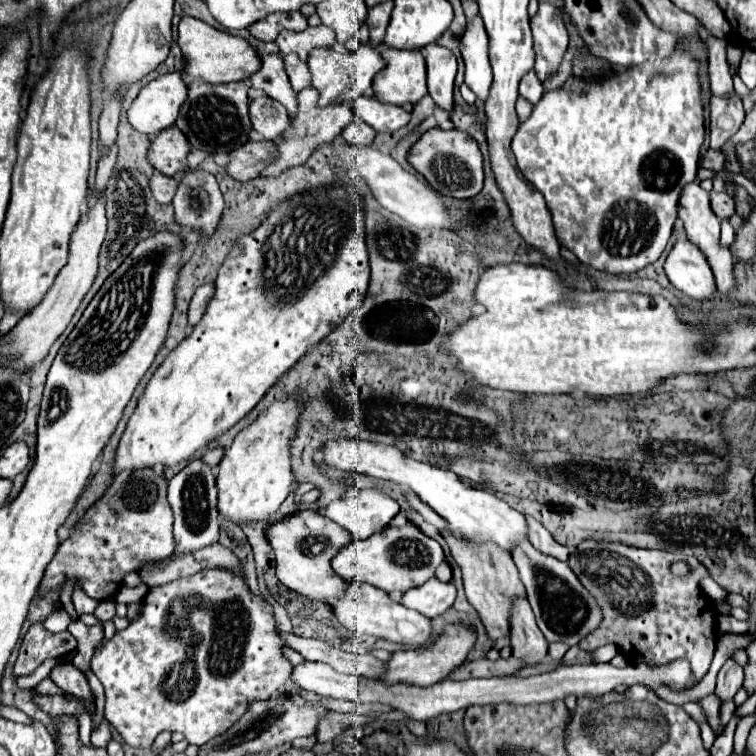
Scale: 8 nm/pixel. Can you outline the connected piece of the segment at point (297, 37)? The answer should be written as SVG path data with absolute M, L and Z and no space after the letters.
M317 26L317 28L305 28L303 32L279 32L275 38L275 44L279 46L279 52L291 54L295 52L301 60L307 60L309 52L315 48L333 48L337 44L335 32L327 26Z

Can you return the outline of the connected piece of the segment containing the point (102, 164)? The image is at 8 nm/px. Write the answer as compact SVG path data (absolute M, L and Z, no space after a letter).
M113 142L111 148L107 148L105 156L99 160L99 166L97 166L97 184L95 184L95 192L101 194L107 186L107 180L113 172L113 166L115 166L115 160L117 160L117 144Z

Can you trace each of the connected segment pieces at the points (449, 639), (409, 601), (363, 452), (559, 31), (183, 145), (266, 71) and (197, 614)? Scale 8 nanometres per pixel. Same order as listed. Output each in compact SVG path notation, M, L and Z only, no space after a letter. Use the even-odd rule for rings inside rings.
M449 624L441 636L425 648L417 648L417 650L397 650L393 652L393 658L387 664L385 670L385 684L395 684L395 682L405 682L405 684L415 684L415 686L431 686L443 678L447 678L447 674L453 670L453 666L459 666L465 662L469 650L475 646L477 642L477 632L473 628L469 628L467 624Z
M431 578L421 586L409 588L401 596L401 604L405 608L417 610L427 618L441 616L447 608L453 606L453 600L455 600L455 586L451 582L441 582L437 578Z
M333 440L333 442L325 444L323 454L325 454L327 466L335 466L341 470L353 470L359 474L367 474L367 476L381 478L381 480L391 480L391 482L397 482L399 486L411 488L417 496L413 492L405 490L403 492L405 498L409 500L409 504L415 510L419 510L423 514L423 518L427 522L435 524L439 530L451 526L453 532L457 532L469 540L477 540L477 542L493 540L505 550L511 550L513 544L527 540L527 524L525 524L523 514L513 510L507 502L497 498L493 492L477 490L469 484L463 484L457 478L457 474L453 474L451 470L443 470L443 468L437 468L437 466L431 466L425 462L411 460L403 452L399 452L395 446L361 442L361 440ZM419 496L425 504L419 500ZM445 520L447 520L447 524L445 524Z
M541 2L537 14L531 18L535 72L541 82L557 72L569 44L567 28L561 10L551 2Z
M167 128L159 132L157 138L149 146L149 162L155 170L165 176L175 176L177 172L185 170L187 154L191 152L185 134L179 128Z
M257 54L261 58L261 70L251 76L253 88L263 90L269 98L281 102L293 118L293 112L297 112L297 92L289 88L289 80L283 70L283 58L279 54Z
M203 568L201 572L163 584L163 586L151 586L149 592L143 598L143 612L137 620L133 620L125 630L115 632L115 636L103 644L101 650L97 650L91 658L91 670L97 674L97 678L103 682L105 686L105 718L111 722L111 726L121 734L121 738L129 744L129 746L137 746L137 748L151 748L151 744L155 742L157 734L161 734L163 730L171 730L171 732L183 732L185 740L189 744L195 746L203 746L209 740L213 740L215 736L227 732L251 706L251 702L255 700L267 700L269 696L273 696L289 678L293 672L291 662L283 656L283 640L281 634L277 630L277 622L273 618L273 612L267 610L265 602L261 598L255 598L251 594L251 590L247 588L245 578L241 576L241 572L233 572L227 568Z

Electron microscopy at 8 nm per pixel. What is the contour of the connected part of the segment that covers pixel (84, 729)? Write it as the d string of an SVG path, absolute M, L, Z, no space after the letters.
M87 712L79 714L79 736L81 736L81 742L83 744L91 744L89 736L91 736L91 716Z

